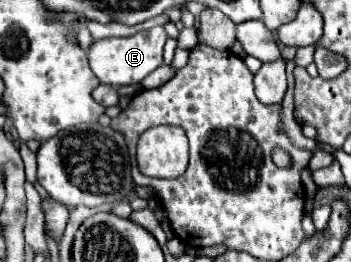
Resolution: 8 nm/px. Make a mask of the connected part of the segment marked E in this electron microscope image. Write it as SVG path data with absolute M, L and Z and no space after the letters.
M153 27L151 31L139 31L131 37L111 37L111 39L95 41L87 51L91 71L101 83L113 87L141 83L151 71L155 71L163 63L165 41L167 41L167 33L163 27Z

